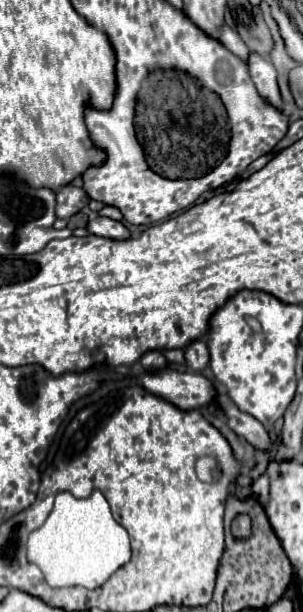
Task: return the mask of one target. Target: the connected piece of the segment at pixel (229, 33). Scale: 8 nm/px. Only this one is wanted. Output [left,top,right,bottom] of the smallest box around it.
[219,25,249,61]

